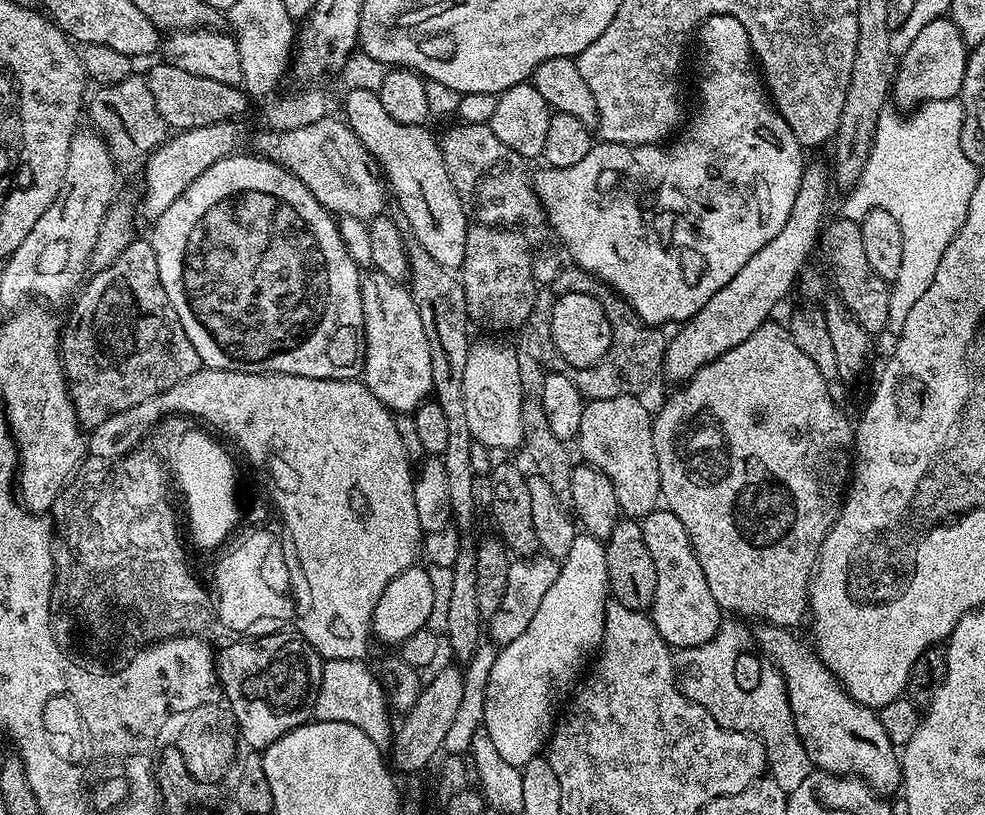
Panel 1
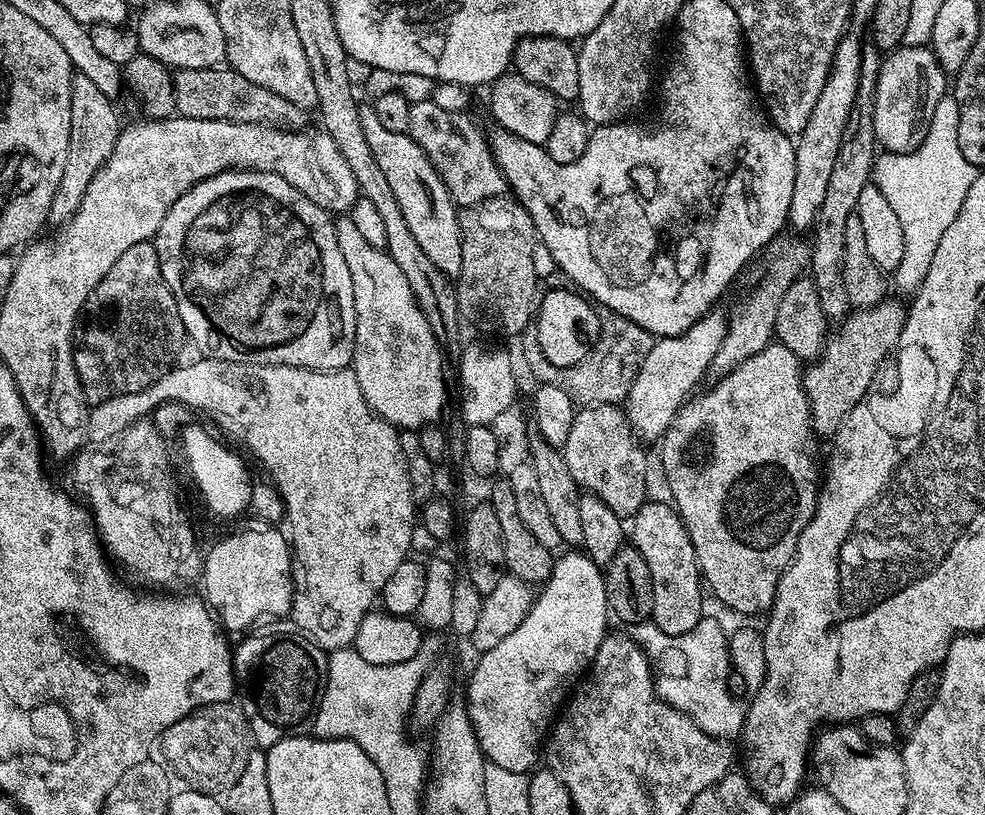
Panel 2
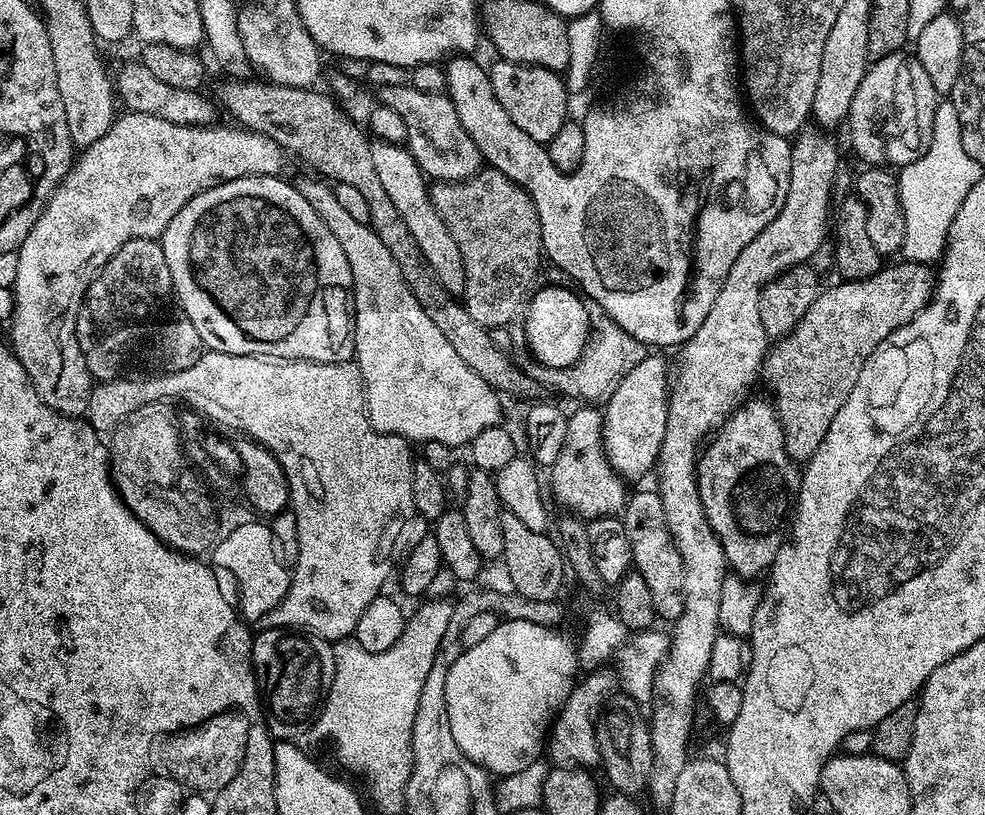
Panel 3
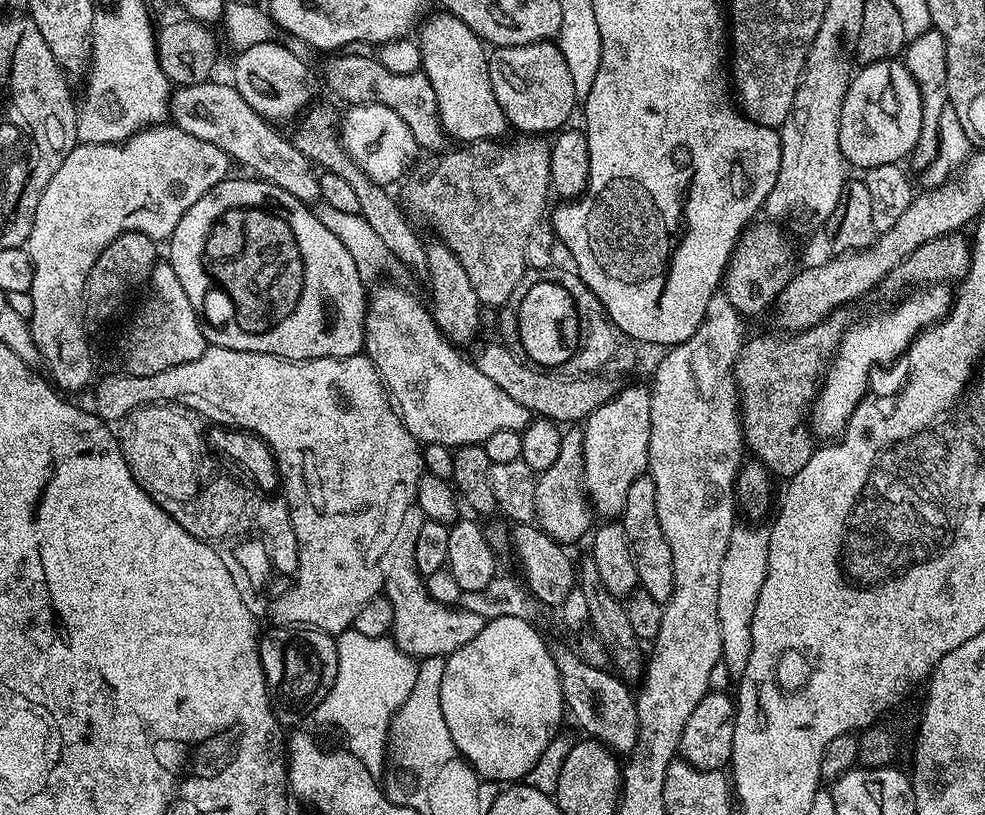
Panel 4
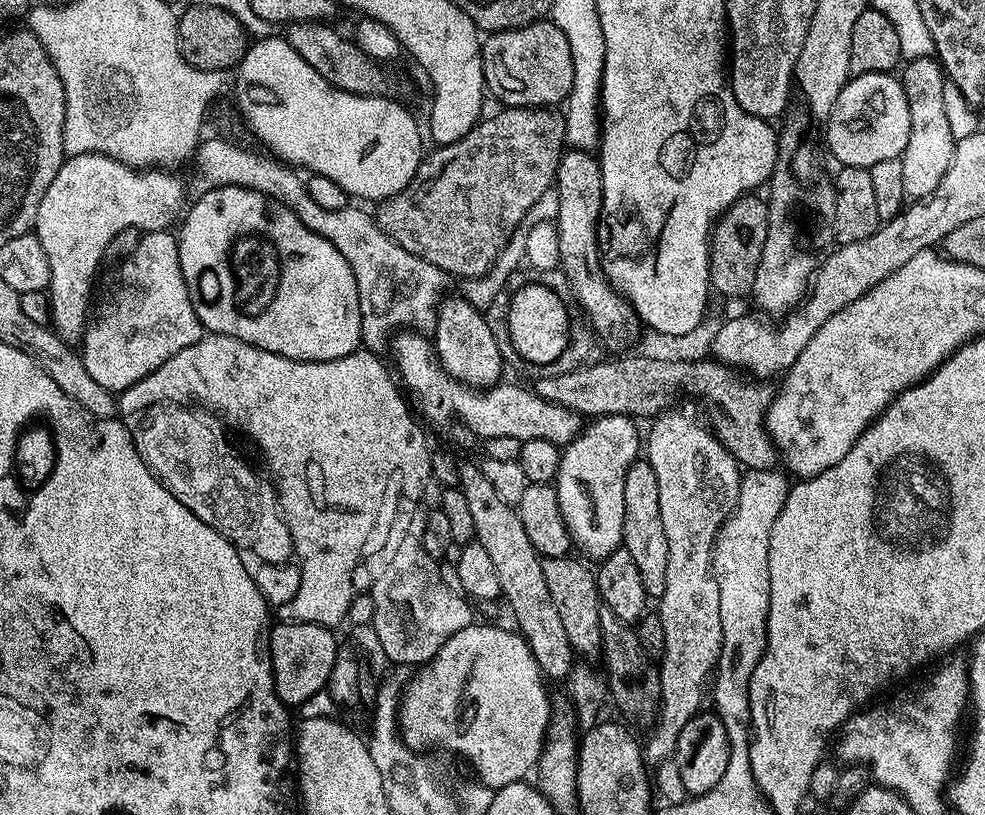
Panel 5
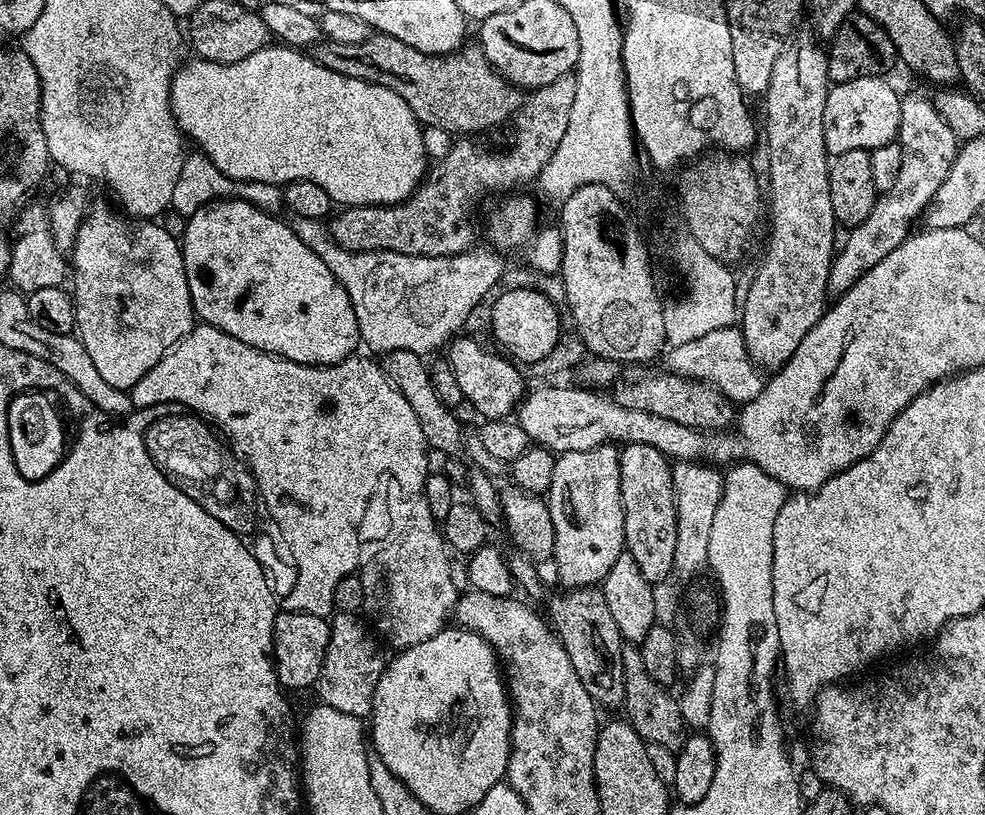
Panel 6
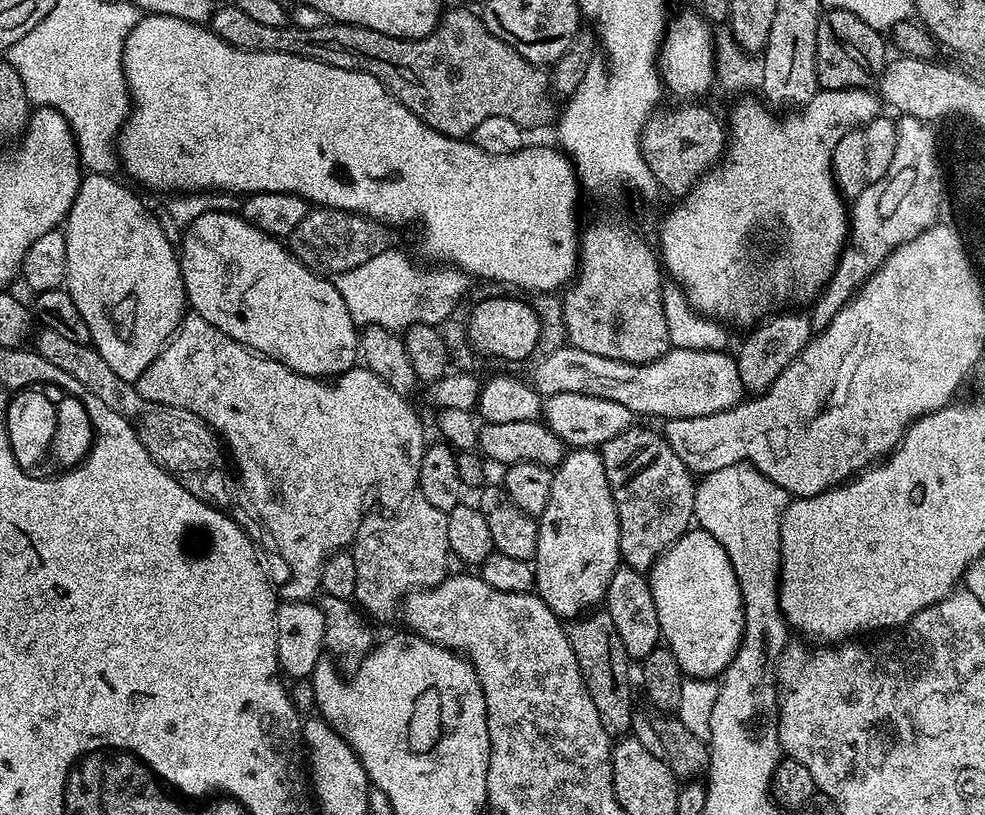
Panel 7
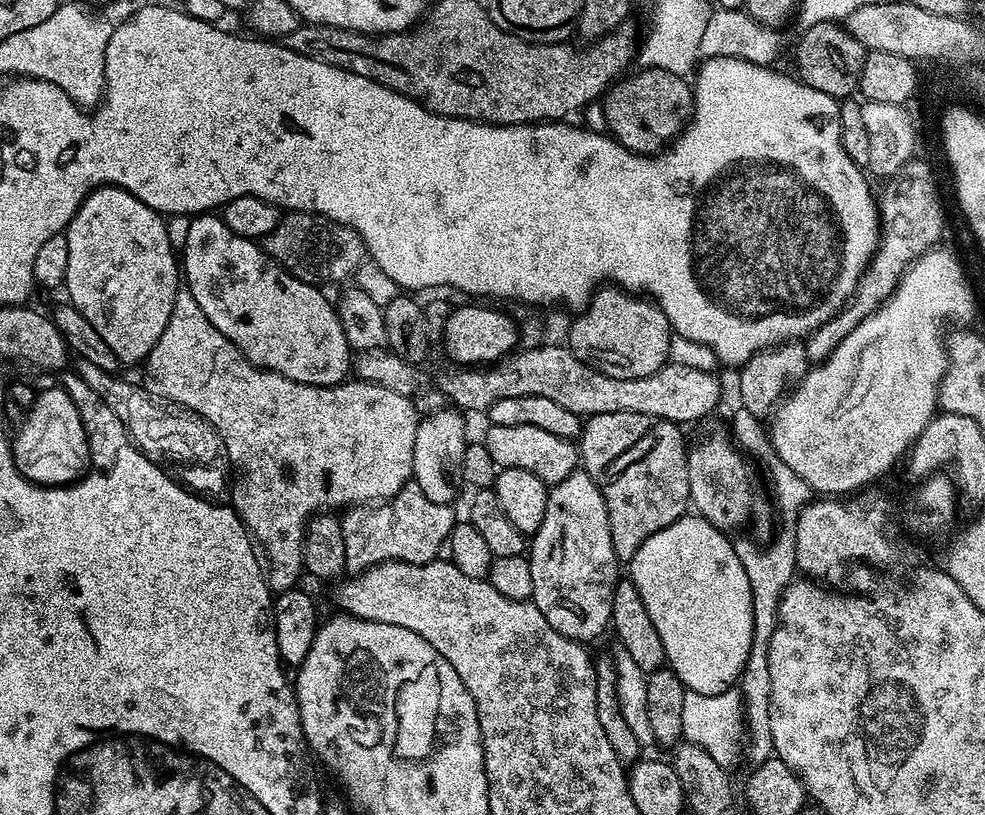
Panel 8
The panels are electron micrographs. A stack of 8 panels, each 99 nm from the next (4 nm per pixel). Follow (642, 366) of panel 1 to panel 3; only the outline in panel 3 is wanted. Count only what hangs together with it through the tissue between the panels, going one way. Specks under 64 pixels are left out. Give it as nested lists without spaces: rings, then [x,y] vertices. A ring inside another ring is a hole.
[[[607,316],[601,332],[590,332],[588,345],[584,347],[576,364],[571,364],[568,368],[548,368],[545,372],[540,372],[536,383],[541,389],[549,388],[552,392],[561,392],[562,395],[576,400],[572,402],[600,406],[611,398],[614,390],[618,390],[618,382],[622,382],[622,378],[630,374],[630,370],[634,370],[638,362],[642,362],[645,354],[645,344],[626,334],[626,330],[622,330],[622,326],[614,322],[614,318]]]

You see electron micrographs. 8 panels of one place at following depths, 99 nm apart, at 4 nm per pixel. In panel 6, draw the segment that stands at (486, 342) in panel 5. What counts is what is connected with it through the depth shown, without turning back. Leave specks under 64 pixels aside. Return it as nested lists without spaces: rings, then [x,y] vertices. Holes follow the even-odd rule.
[[[467,334],[457,335],[446,348],[448,364],[452,367],[454,378],[458,378],[458,386],[462,390],[467,407],[472,407],[480,418],[502,420],[511,417],[526,395],[524,376],[511,359],[503,355],[495,356],[492,352],[484,352],[480,342],[479,339]]]

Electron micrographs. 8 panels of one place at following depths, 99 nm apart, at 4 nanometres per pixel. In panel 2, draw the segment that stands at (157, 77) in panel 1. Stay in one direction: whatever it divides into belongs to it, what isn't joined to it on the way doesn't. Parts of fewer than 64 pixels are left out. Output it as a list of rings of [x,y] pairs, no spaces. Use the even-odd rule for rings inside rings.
[[[231,66],[218,68],[181,68],[173,75],[172,93],[176,103],[175,111],[186,118],[203,120],[229,120],[261,124],[280,128],[283,132],[299,132],[309,127],[309,113],[294,106],[286,98],[266,90],[254,82],[249,82]]]

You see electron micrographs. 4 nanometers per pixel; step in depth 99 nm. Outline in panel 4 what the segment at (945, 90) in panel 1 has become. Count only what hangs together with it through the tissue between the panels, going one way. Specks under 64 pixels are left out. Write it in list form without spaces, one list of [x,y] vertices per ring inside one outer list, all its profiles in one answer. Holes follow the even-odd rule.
[[[883,60],[863,65],[853,75],[846,90],[846,98],[842,102],[842,118],[838,142],[845,161],[859,170],[867,170],[874,166],[900,164],[911,157],[914,146],[918,142],[918,134],[922,134],[922,98],[910,70],[899,60]]]

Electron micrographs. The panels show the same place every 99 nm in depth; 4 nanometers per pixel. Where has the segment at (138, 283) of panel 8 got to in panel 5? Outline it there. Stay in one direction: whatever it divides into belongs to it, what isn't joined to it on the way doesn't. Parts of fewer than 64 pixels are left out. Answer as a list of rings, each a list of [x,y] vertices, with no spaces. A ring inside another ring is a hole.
[[[171,231],[143,233],[135,250],[129,256],[123,257],[119,264],[120,269],[116,272],[116,281],[113,282],[112,289],[100,301],[95,301],[94,311],[87,321],[82,341],[83,375],[88,375],[98,387],[113,394],[125,392],[130,386],[134,386],[134,382],[158,370],[162,362],[174,358],[178,350],[194,346],[206,334],[206,329],[200,323],[192,305],[190,290],[182,274],[180,246],[177,237]]]

